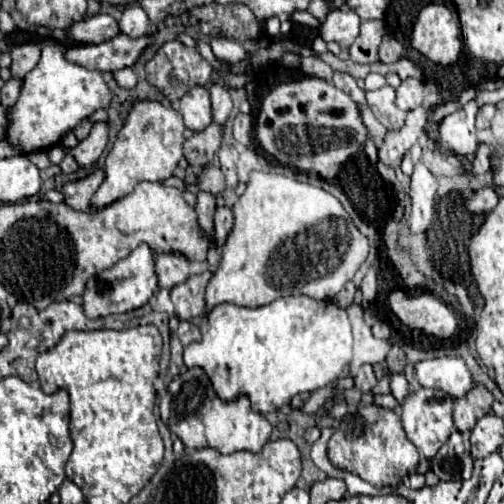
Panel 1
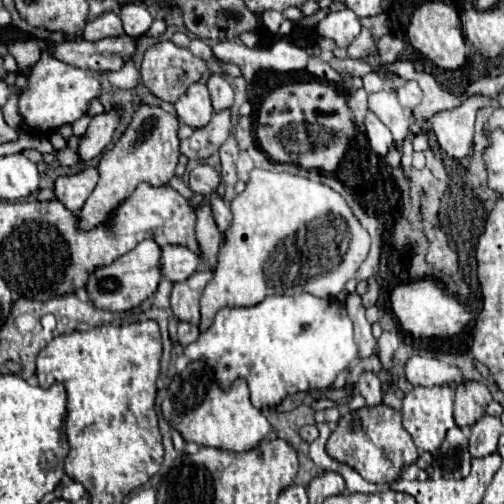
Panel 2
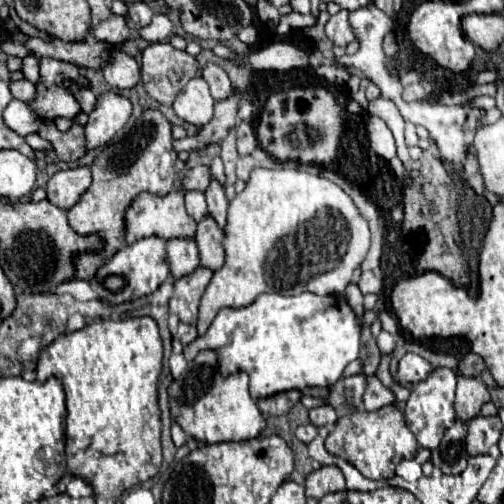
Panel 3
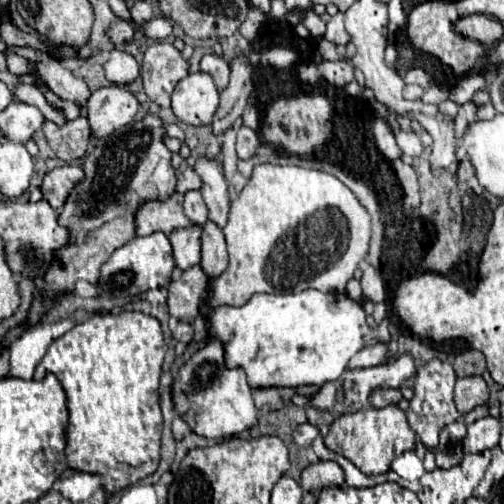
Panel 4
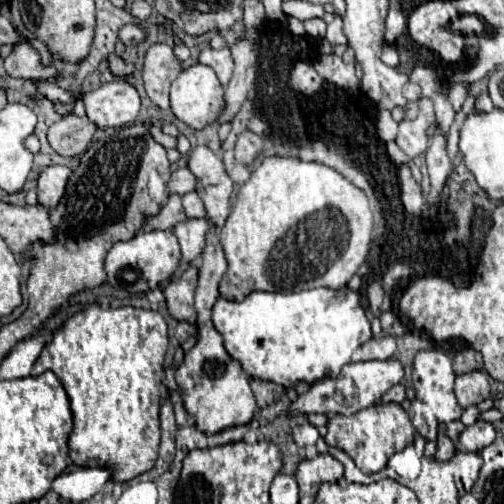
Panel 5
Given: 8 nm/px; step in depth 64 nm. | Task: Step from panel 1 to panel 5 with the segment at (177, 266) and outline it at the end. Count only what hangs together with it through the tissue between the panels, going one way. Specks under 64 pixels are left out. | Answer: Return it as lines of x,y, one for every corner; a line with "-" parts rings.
186,218
184,222
174,226
174,234
178,236
182,248
182,262
196,262
204,250
206,232
210,230
208,218

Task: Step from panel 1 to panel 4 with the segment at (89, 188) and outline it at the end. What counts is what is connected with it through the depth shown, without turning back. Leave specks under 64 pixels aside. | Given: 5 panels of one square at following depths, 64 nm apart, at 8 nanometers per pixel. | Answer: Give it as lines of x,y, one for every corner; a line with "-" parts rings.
60,166
60,168
54,168
50,170
46,176
44,176
44,182
40,186
42,190
42,198
46,198
46,202
54,208
54,210
60,210
70,188
84,178
84,172
80,166

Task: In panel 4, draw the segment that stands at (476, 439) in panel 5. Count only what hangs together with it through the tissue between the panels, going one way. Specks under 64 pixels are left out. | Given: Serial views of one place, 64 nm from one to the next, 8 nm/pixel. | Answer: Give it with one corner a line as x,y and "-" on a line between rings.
480,418
468,426
464,436
464,454
484,452
498,444
500,440
500,420
498,418

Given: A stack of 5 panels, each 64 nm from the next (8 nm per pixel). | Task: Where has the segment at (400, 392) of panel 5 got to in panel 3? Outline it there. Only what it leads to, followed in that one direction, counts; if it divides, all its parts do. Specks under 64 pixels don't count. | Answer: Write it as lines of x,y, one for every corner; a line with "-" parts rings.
368,376
368,386
366,386
366,394
364,394
364,408
366,410
378,410
382,406
394,404
394,394
392,390
388,390
376,376

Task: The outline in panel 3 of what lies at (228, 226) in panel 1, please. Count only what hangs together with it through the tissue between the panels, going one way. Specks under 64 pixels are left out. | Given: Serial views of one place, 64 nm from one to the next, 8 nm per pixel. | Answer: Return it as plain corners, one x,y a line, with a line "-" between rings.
212,176
210,186
204,192
206,204
208,204
208,214
218,222
220,228
226,226
226,210
228,210
228,200
224,194
224,186

